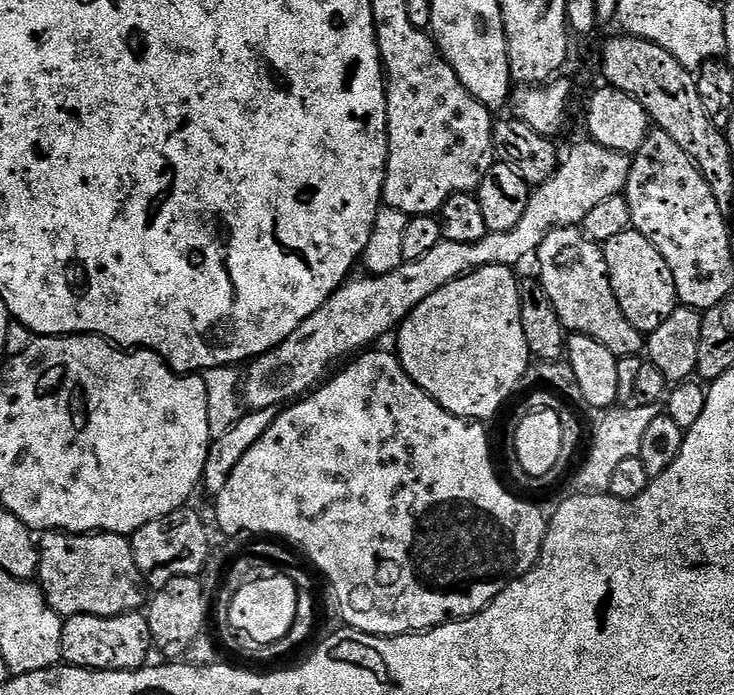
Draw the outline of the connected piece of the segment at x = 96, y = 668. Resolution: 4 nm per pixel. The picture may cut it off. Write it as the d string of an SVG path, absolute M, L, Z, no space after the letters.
M143 611L127 612L121 616L70 616L62 626L60 658L65 665L74 668L88 668L91 672L134 672L149 663L148 655L153 655L153 652L148 617Z

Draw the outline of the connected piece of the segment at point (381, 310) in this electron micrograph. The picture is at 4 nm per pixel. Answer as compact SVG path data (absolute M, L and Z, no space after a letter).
M585 142L576 144L569 152L563 153L556 173L545 184L535 185L531 189L528 201L526 202L526 214L522 214L518 226L509 232L489 232L487 236L478 242L450 242L441 240L434 250L422 254L422 258L409 260L398 266L398 270L390 270L385 276L365 275L365 280L349 279L340 285L340 289L334 293L327 302L323 304L290 338L286 338L276 348L272 348L265 356L257 356L255 360L247 365L248 373L245 371L242 376L242 400L249 409L275 408L295 402L311 393L325 379L324 371L331 366L335 360L343 356L351 357L361 350L367 349L379 336L384 336L388 331L399 329L404 319L419 306L430 298L442 286L446 286L451 280L457 280L459 276L469 276L486 266L506 266L515 269L524 259L535 257L536 251L542 246L546 234L550 234L556 228L571 228L583 225L586 214L602 202L602 198L621 195L624 187L628 185L631 159L623 152L615 152L601 144Z

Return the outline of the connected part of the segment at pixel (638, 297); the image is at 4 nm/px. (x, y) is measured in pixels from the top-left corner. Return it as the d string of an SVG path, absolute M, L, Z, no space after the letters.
M634 230L618 234L618 238L610 238L603 249L614 298L618 298L618 306L626 322L645 334L658 330L658 326L662 326L678 306L674 274L670 274L666 258L662 258L654 245Z

